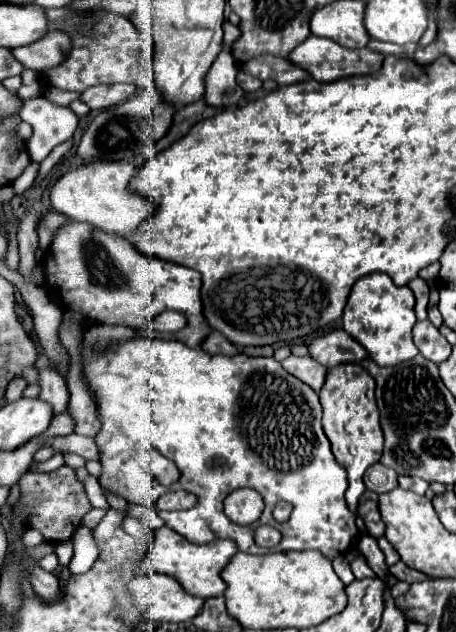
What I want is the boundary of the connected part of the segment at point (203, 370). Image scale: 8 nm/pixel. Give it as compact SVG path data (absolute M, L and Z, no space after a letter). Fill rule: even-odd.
M132 338L96 356L94 360L88 360L88 380L92 380L96 396L100 396L102 430L100 434L96 434L96 444L100 448L102 462L100 486L112 494L126 498L128 502L142 504L148 508L156 508L158 496L172 488L196 494L198 504L192 510L158 512L166 526L176 530L188 542L208 544L218 538L228 538L238 544L240 552L266 554L272 548L260 548L254 542L254 530L258 526L270 524L282 534L276 552L318 550L328 560L334 560L334 548L336 556L340 556L346 554L350 546L356 546L356 516L352 516L344 502L344 492L348 486L346 472L338 468L330 452L330 442L322 430L322 406L318 394L308 384L292 378L274 358L256 358L246 354L212 356L206 354L202 348L188 348L180 340ZM153 449L170 458L178 466L180 478L172 486L162 486L152 474L144 472L132 458L134 452L138 452L143 453L143 458L147 459ZM238 488L252 488L262 494L266 508L260 518L266 520L256 520L252 526L240 526L224 514L224 498ZM280 500L294 504L294 512L290 520L284 524L278 524L272 518L272 510Z

